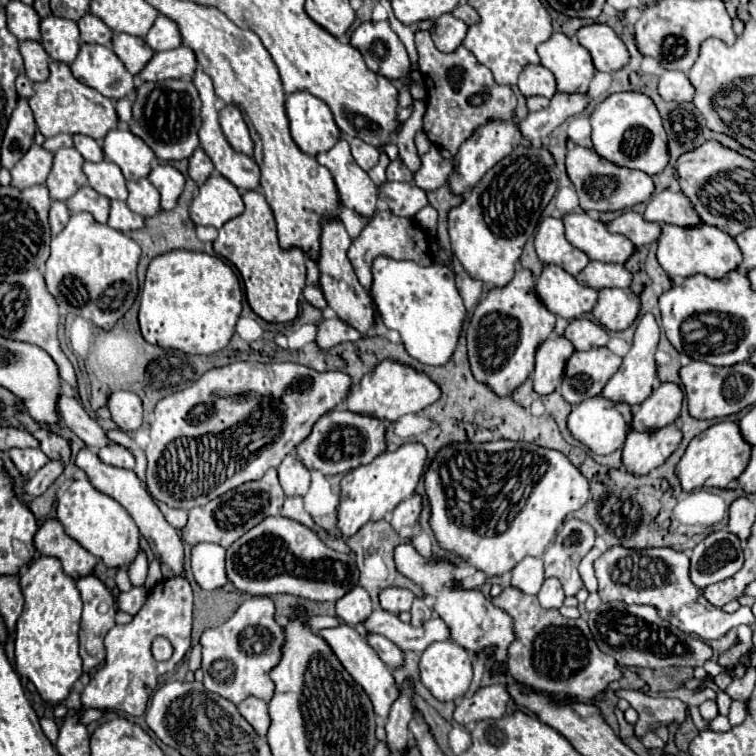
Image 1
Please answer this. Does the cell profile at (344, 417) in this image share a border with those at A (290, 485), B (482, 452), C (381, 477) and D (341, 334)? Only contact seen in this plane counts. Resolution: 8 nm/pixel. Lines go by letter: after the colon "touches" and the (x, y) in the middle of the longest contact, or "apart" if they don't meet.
A: touches (300, 461)
B: apart
C: touches (363, 464)
D: apart

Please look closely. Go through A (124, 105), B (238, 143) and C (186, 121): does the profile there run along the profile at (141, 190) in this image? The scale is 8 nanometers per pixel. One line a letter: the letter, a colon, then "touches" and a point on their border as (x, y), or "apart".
A: apart
B: apart
C: apart

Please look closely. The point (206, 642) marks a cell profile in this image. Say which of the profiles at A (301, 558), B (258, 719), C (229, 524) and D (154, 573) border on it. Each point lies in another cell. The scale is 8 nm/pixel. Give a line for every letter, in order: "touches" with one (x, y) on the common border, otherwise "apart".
A: touches (260, 595)
B: touches (254, 696)
C: apart
D: apart

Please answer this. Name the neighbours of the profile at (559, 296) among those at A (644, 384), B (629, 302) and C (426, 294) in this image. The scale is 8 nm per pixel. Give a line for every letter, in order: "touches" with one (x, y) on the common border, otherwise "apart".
A: apart
B: touches (594, 303)
C: apart

